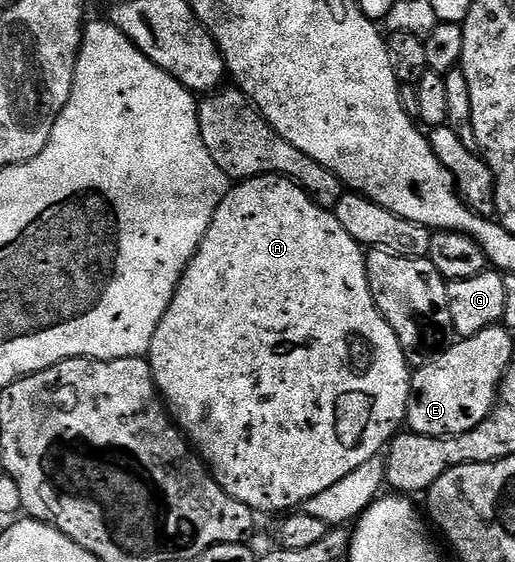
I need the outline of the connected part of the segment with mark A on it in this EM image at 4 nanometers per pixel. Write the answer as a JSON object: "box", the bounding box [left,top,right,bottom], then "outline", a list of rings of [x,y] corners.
{"box":[149,175,413,513],"outline":[[[280,175],[244,179],[236,182],[223,196],[199,251],[193,261],[189,261],[177,285],[177,293],[165,317],[161,317],[161,325],[157,325],[157,333],[153,333],[149,362],[151,376],[155,378],[155,385],[172,420],[207,464],[217,485],[221,485],[229,497],[249,505],[257,513],[287,513],[300,508],[311,498],[337,485],[337,481],[349,477],[349,473],[365,465],[365,461],[376,458],[404,426],[413,374],[412,368],[407,368],[409,356],[397,333],[393,333],[389,321],[385,321],[373,301],[364,248],[345,233],[334,211],[321,209],[296,183]]]}

